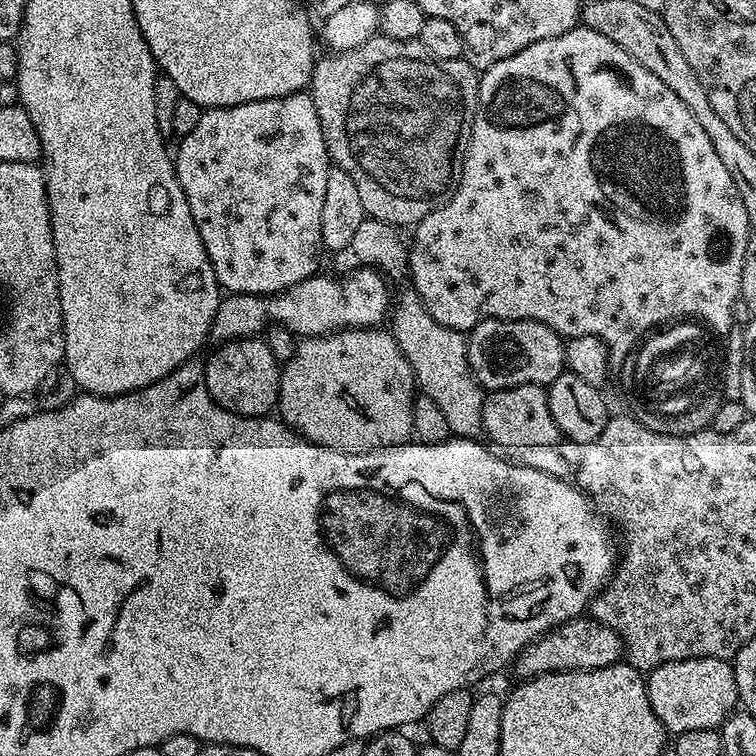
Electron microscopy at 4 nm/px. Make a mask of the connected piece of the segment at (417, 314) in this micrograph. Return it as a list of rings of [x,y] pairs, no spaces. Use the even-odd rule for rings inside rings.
[[[407,294],[395,301],[390,312],[390,331],[398,342],[406,362],[410,362],[416,387],[442,409],[446,426],[456,438],[476,438],[484,432],[485,389],[472,376],[468,365],[468,342],[463,332],[442,326],[430,318],[424,304],[415,295]]]

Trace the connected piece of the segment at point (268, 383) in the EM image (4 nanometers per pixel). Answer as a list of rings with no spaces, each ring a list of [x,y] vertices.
[[[245,338],[243,340],[230,340],[219,345],[220,348],[216,353],[213,354],[212,357],[207,357],[204,370],[202,373],[202,379],[206,382],[206,386],[208,387],[208,395],[214,398],[214,402],[225,412],[233,412],[234,414],[238,414],[239,416],[259,416],[261,418],[267,417],[269,415],[268,412],[277,407],[279,398],[280,398],[280,369],[281,365],[274,358],[274,354],[270,350],[270,346],[263,339],[260,338]]]

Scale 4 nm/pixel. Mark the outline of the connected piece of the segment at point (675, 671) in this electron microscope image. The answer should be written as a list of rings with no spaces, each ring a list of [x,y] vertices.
[[[671,660],[647,673],[646,683],[654,714],[658,714],[665,729],[672,734],[707,728],[719,729],[738,708],[736,670],[727,660]]]

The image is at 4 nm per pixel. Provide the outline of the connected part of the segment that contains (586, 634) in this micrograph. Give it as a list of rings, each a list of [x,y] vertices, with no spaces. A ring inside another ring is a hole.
[[[585,614],[575,620],[567,620],[557,628],[539,636],[531,644],[522,649],[514,661],[514,669],[520,675],[521,681],[533,680],[535,676],[550,674],[551,672],[585,672],[598,670],[611,664],[621,663],[624,656],[624,643],[602,622],[593,620],[591,615]]]

